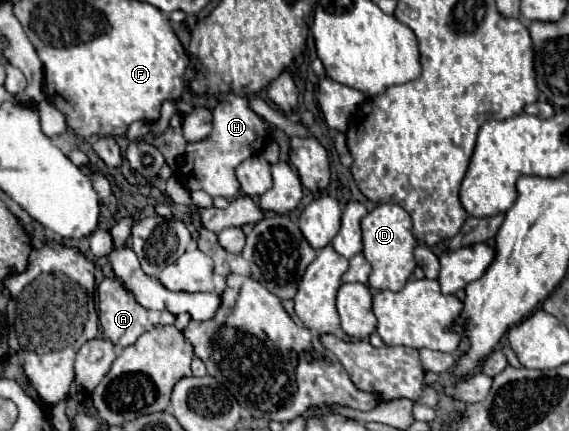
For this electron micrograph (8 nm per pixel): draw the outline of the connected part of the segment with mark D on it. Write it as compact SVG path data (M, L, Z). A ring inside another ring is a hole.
M381 203L361 219L361 231L363 231L363 255L373 267L373 273L369 275L369 287L377 291L403 289L403 285L409 281L415 269L413 259L415 237L411 233L409 213L401 205Z

